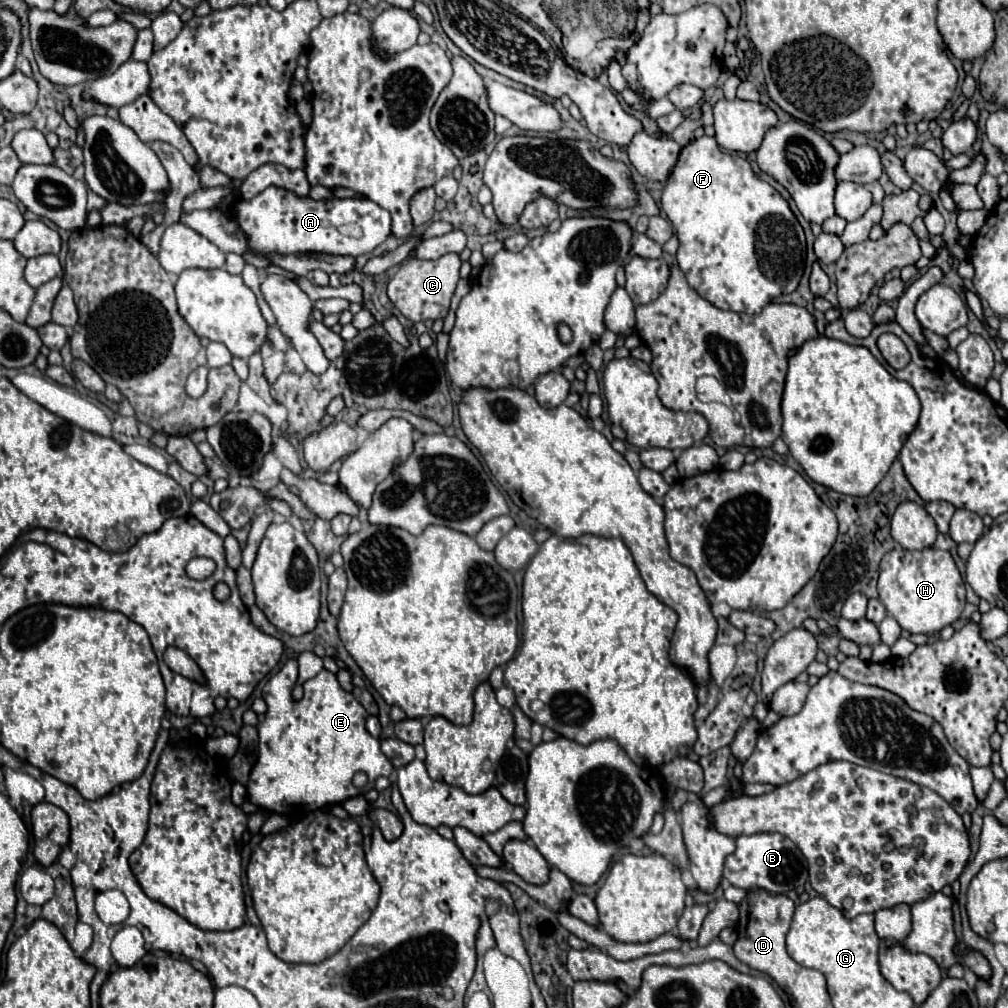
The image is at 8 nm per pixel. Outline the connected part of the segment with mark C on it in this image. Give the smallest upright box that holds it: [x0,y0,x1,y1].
[387,253,461,323]

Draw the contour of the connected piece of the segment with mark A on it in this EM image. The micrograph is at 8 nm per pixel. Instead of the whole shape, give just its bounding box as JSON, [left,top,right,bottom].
[231,187,391,255]

